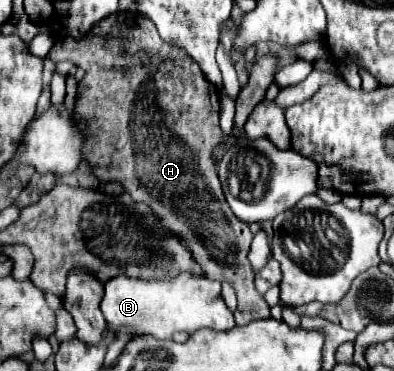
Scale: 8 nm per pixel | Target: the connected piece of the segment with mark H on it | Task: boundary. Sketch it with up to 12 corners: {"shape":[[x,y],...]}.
{"shape":[[120,16],[60,38],[98,180],[120,182],[238,326],[270,318],[216,176],[220,92]]}

